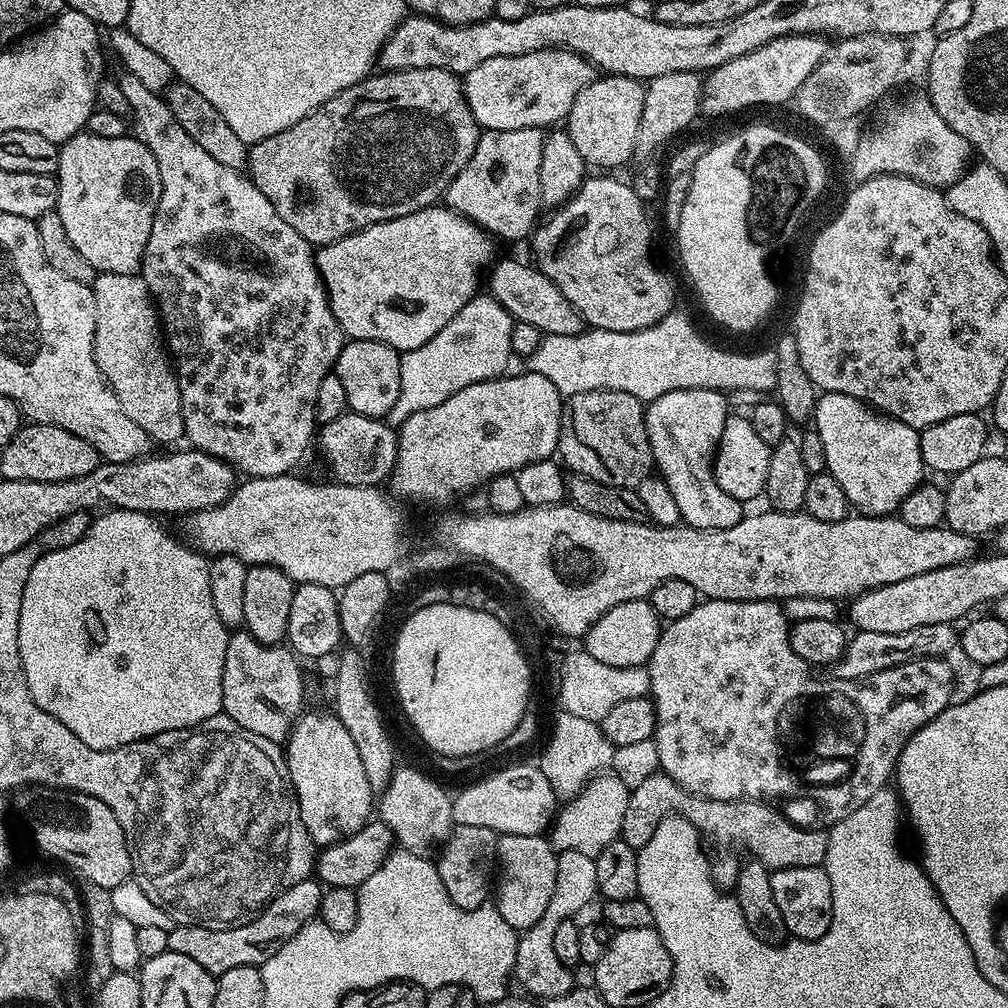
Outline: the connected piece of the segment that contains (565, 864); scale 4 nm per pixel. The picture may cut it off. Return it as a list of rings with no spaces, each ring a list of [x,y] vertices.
[[[575,850],[557,852],[556,873],[554,874],[554,894],[550,894],[550,906],[546,906],[546,914],[542,914],[542,918],[538,918],[538,922],[534,922],[534,926],[523,929],[522,935],[517,942],[517,960],[514,980],[515,983],[517,980],[517,982],[525,988],[521,989],[523,989],[529,997],[539,998],[541,1001],[556,1000],[559,996],[560,999],[567,997],[568,993],[572,991],[574,987],[574,981],[572,981],[573,969],[558,959],[558,954],[554,950],[554,933],[558,927],[558,922],[579,917],[579,912],[582,911],[592,899],[597,899],[597,896],[594,859],[584,854],[578,854]]]

